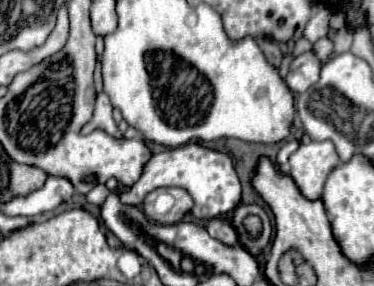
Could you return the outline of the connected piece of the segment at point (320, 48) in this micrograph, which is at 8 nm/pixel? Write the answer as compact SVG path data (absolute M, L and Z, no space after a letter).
M328 36L316 40L316 42L312 44L312 54L314 54L320 62L326 62L328 58L332 58L332 54L334 54L334 44L332 44L332 40L330 40Z

